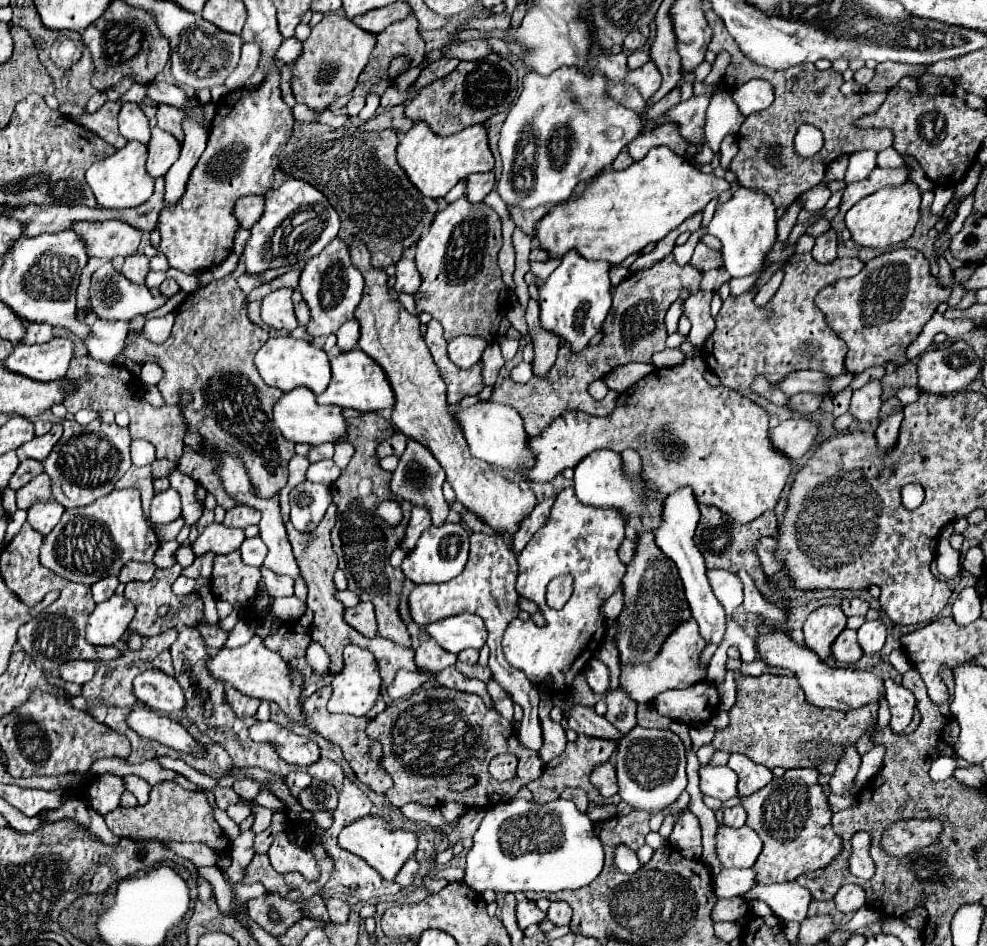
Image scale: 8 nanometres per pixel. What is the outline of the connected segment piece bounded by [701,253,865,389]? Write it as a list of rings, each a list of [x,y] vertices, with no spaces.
[[[811,253],[789,257],[781,287],[765,307],[753,305],[751,291],[735,299],[729,297],[723,303],[715,319],[717,327],[709,337],[713,359],[709,359],[709,341],[707,349],[705,345],[701,347],[705,363],[729,389],[749,389],[755,373],[765,375],[771,383],[797,369],[817,369],[827,375],[841,375],[845,371],[843,359],[847,345],[827,325],[823,313],[815,307],[814,298],[823,285],[829,285],[841,277],[853,277],[863,269],[863,265],[865,263],[857,257],[835,259],[827,265],[817,263]]]

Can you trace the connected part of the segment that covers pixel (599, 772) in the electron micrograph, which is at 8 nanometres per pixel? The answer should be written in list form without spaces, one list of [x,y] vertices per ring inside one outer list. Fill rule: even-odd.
[[[611,761],[595,765],[595,769],[591,771],[591,783],[599,789],[599,793],[603,797],[611,797],[617,793],[615,789],[615,767]]]

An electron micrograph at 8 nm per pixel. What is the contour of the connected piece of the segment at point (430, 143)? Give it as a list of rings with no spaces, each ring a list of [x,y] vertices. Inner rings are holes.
[[[415,121],[415,125],[403,135],[399,147],[397,147],[397,161],[405,169],[405,173],[411,177],[411,183],[425,193],[427,197],[445,197],[459,179],[471,175],[471,173],[481,173],[481,171],[491,171],[495,165],[495,157],[489,149],[489,135],[487,135],[487,125],[471,125],[455,135],[441,137],[431,131],[431,127],[425,121]]]

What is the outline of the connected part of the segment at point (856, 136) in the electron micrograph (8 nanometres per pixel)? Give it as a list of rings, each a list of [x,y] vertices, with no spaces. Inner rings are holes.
[[[707,9],[705,15],[709,21],[709,27],[713,29],[713,39],[709,43],[709,49],[713,53],[727,51],[731,55],[731,63],[727,65],[727,73],[725,73],[725,85],[739,87],[739,81],[763,77],[775,87],[773,105],[761,113],[749,115],[737,135],[739,153],[733,157],[731,169],[737,173],[743,187],[763,191],[771,197],[775,207],[787,209],[801,193],[805,193],[807,189],[811,189],[813,185],[823,181],[825,169],[833,159],[837,159],[841,155],[851,155],[861,149],[883,151],[893,145],[895,135],[891,129],[861,129],[855,125],[855,121],[859,117],[875,113],[885,103],[886,92],[859,92],[855,95],[843,95],[839,89],[843,85],[841,73],[837,73],[833,69],[817,71],[815,65],[811,65],[811,63],[797,65],[795,69],[785,69],[785,71],[763,69],[763,67],[743,59],[743,55],[739,57],[739,47],[735,45],[733,37],[727,33],[723,21],[711,9]],[[803,123],[811,123],[811,125],[819,127],[825,135],[823,149],[811,159],[799,159],[793,153],[793,137],[795,137],[797,127]]]

